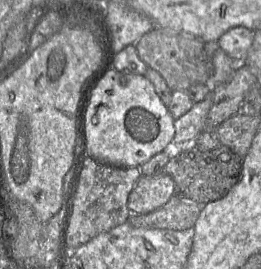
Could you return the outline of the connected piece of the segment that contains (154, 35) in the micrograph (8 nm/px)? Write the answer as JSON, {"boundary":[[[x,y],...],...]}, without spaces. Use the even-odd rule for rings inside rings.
{"boundary":[[[155,27],[134,45],[139,58],[148,68],[157,71],[172,91],[187,91],[197,84],[211,85],[212,56],[219,48],[217,42],[203,42],[189,34]]]}

